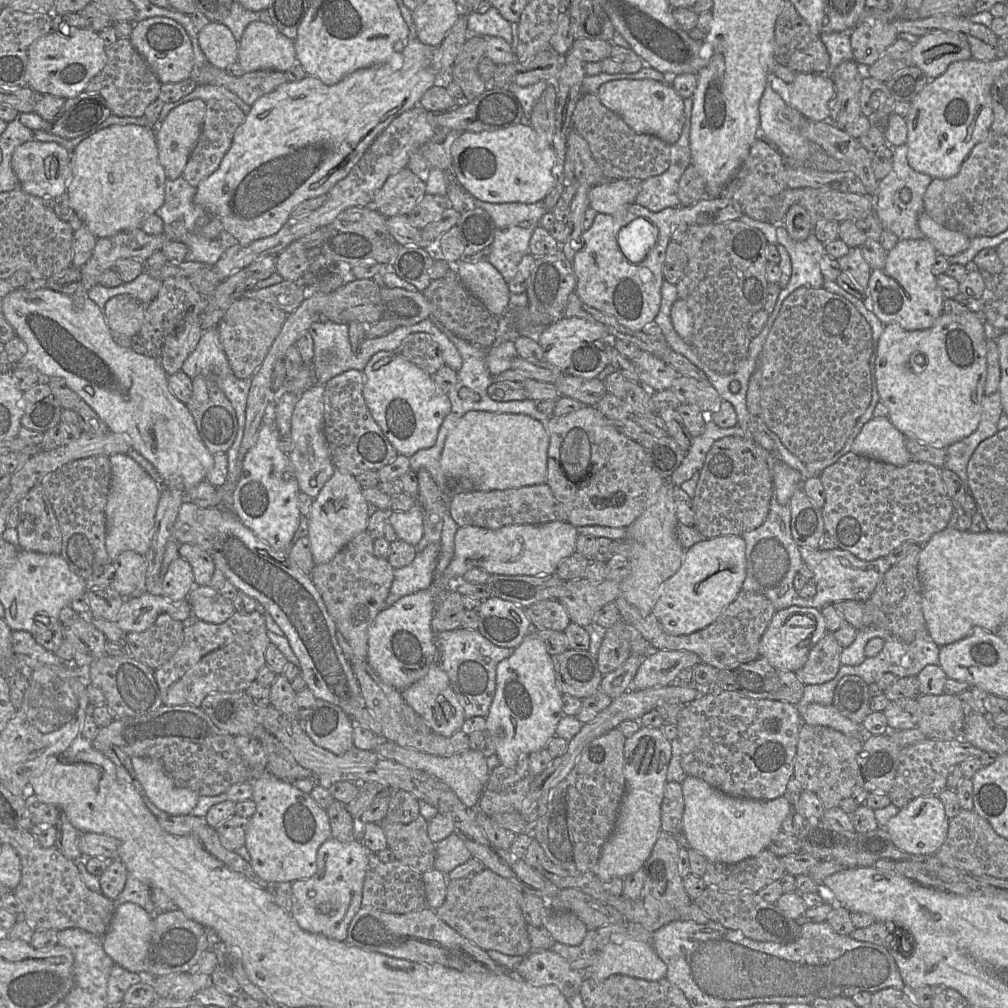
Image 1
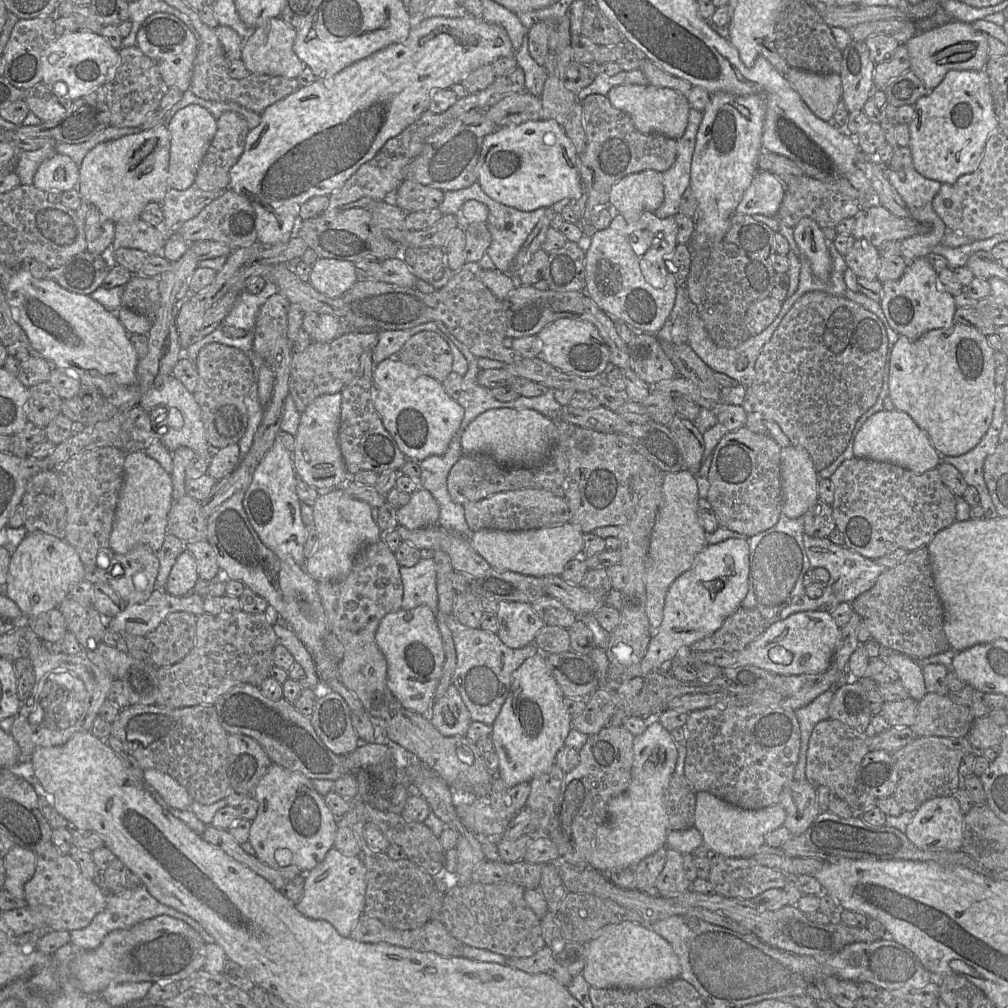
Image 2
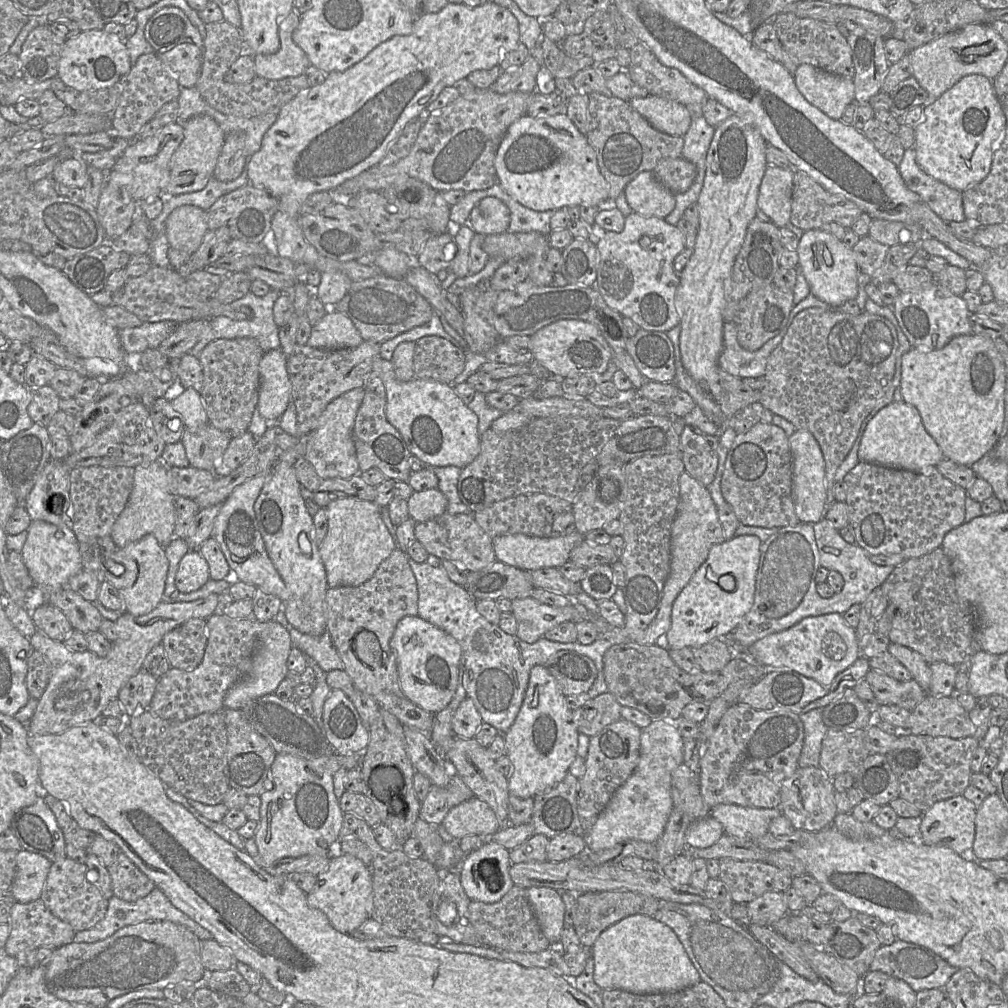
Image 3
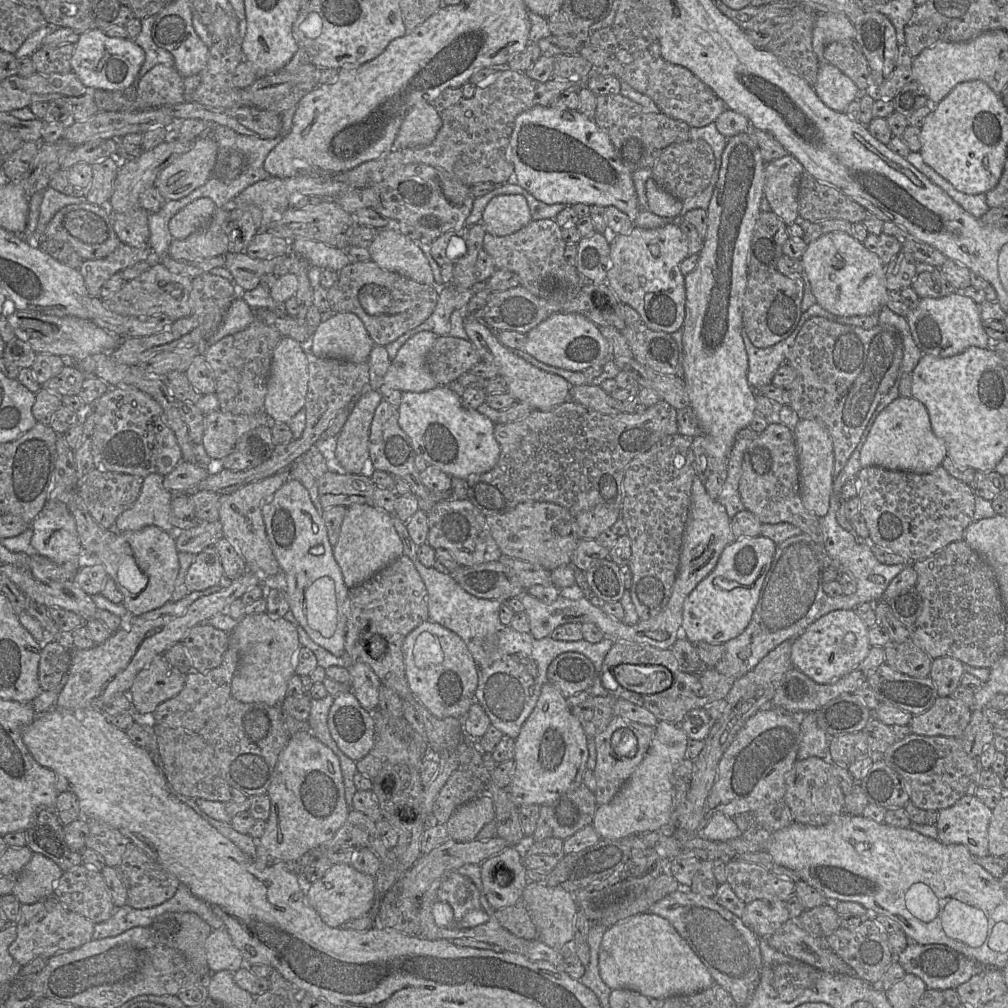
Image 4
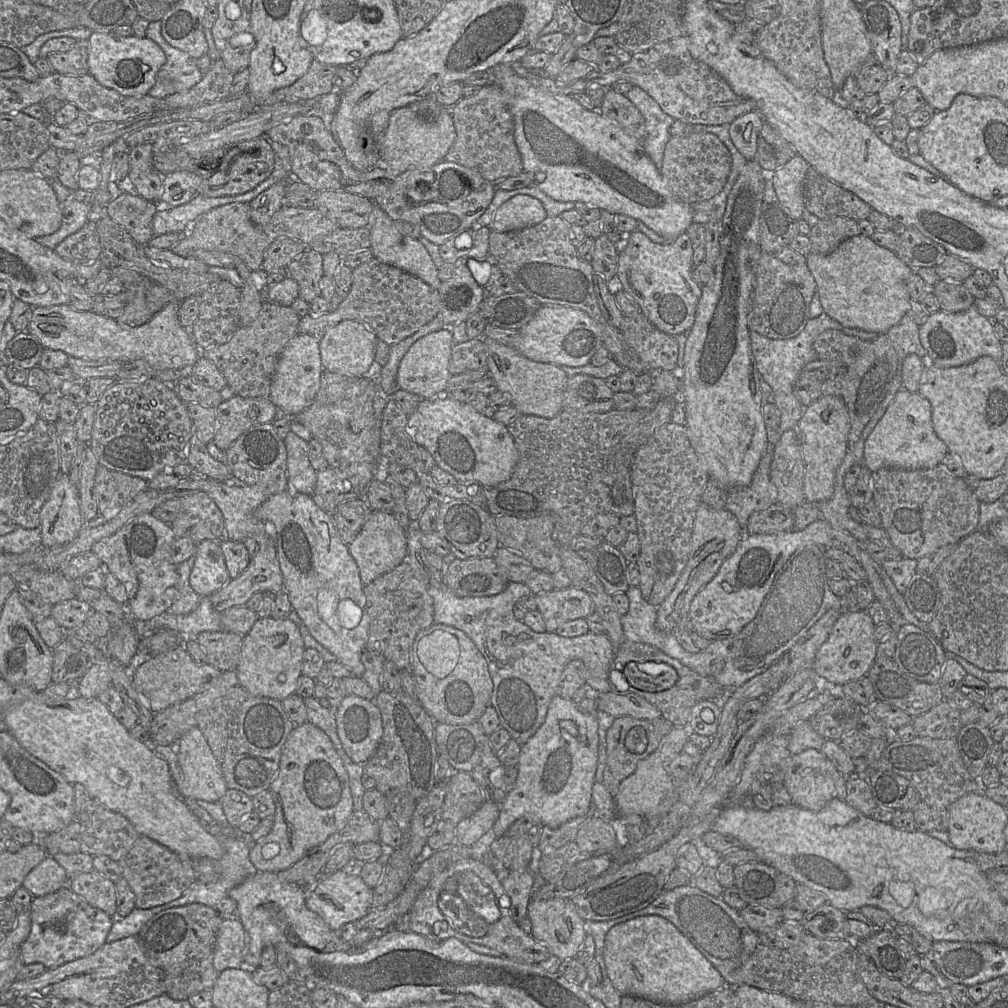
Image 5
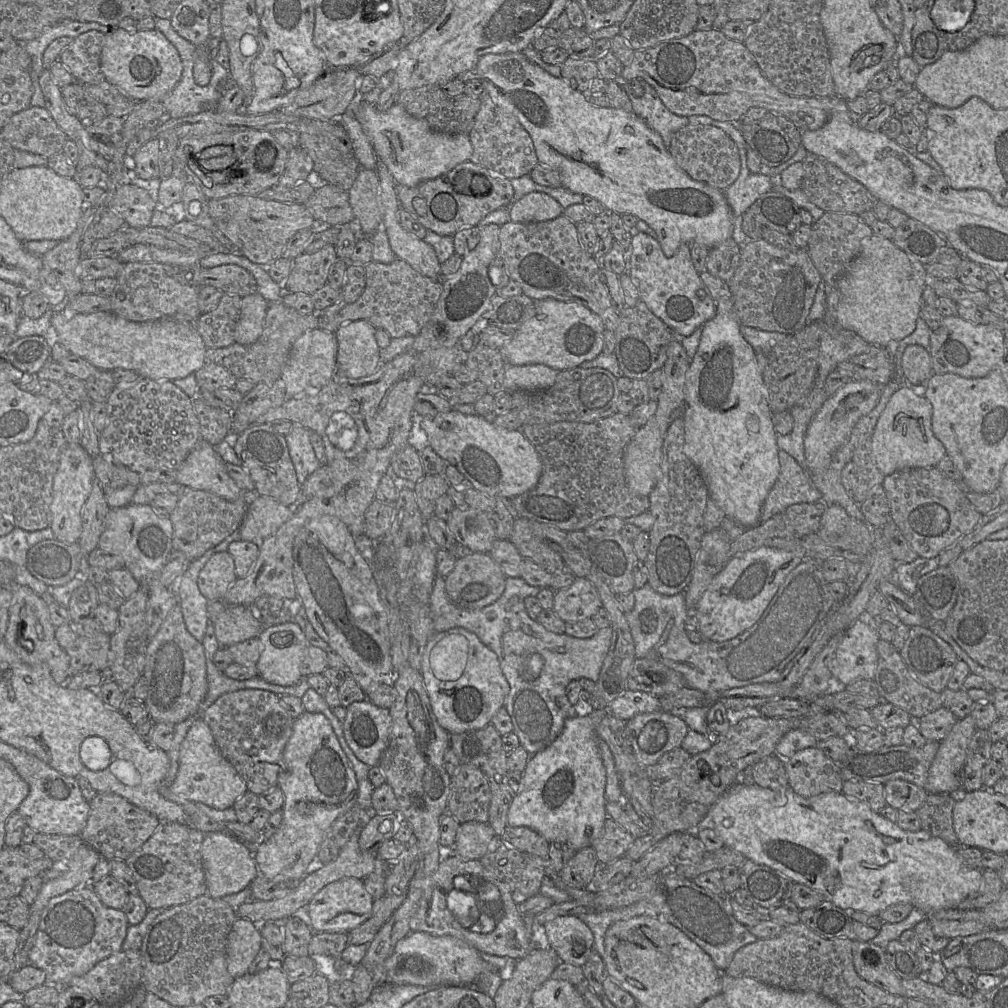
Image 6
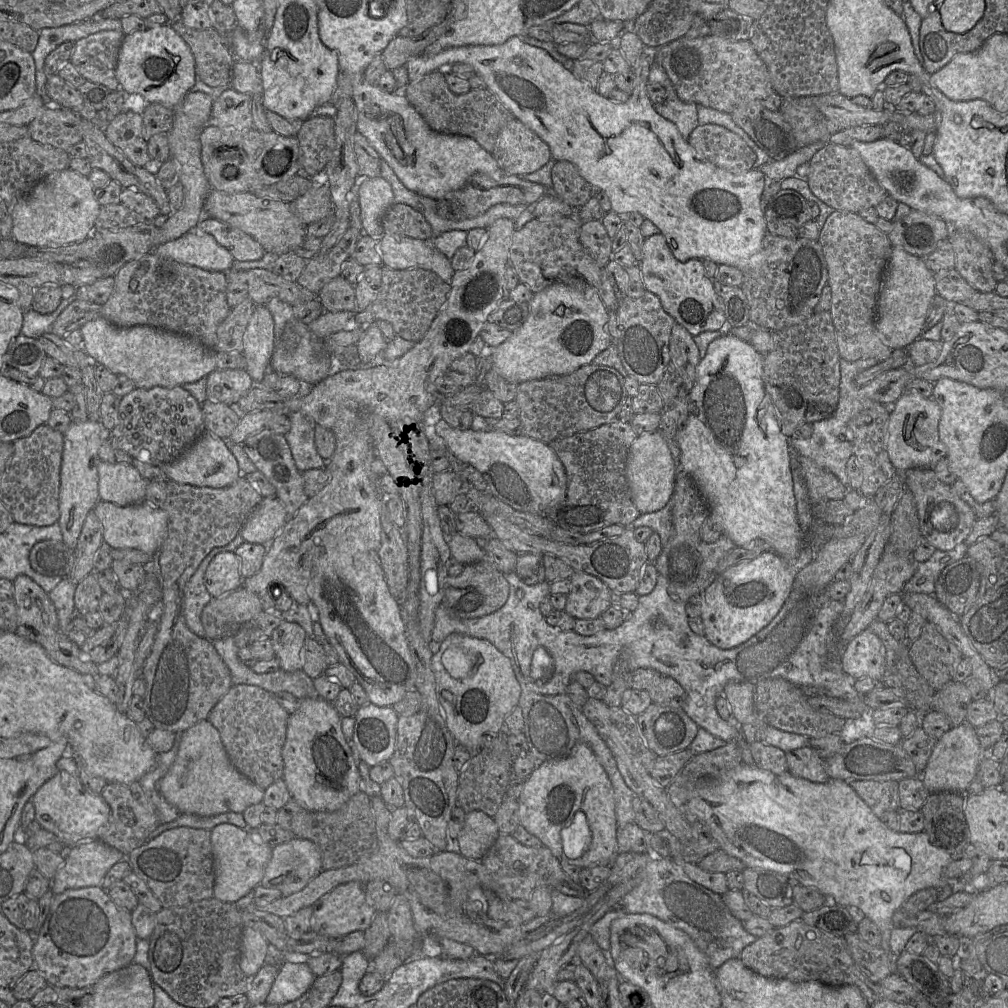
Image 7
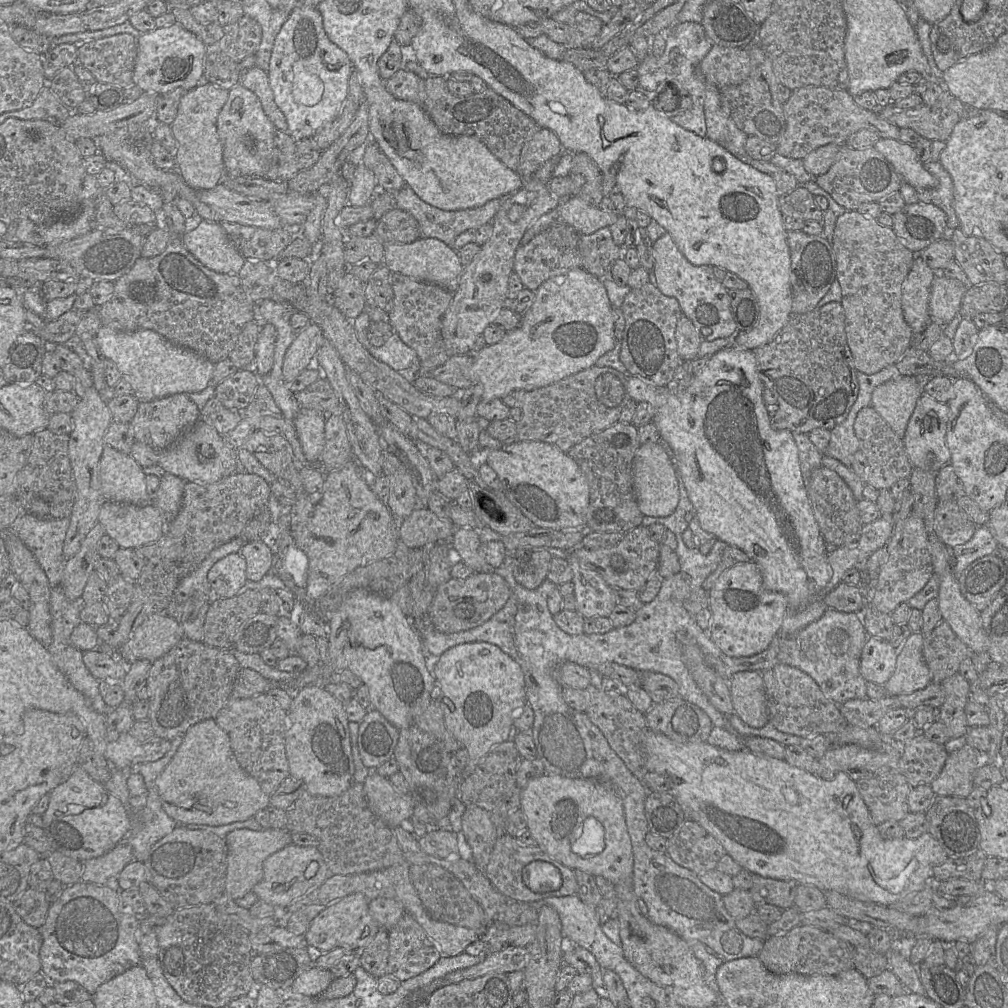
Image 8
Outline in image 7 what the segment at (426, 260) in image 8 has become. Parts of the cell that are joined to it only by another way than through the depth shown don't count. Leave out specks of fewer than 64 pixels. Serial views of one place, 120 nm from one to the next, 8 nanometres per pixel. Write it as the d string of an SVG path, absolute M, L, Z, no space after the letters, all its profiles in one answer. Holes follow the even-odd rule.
M384 233L379 239L381 267L393 270L423 268L451 283L454 269L451 260L437 250L430 240L420 240Z

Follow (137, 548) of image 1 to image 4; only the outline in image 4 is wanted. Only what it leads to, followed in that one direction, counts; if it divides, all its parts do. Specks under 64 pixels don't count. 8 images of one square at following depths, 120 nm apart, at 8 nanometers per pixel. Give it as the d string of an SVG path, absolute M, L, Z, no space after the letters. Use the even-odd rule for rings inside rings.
M149 474L143 478L142 488L135 503L116 520L116 533L137 531L147 526L157 526L172 533L170 501L172 494L163 485L164 477Z

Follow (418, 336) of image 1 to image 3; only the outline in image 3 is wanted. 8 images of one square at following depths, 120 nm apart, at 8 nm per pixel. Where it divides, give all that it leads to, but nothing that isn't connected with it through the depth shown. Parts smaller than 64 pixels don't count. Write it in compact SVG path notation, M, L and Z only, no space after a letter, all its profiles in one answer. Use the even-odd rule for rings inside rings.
M440 336L415 342L413 369L416 378L452 384L465 367L464 351Z

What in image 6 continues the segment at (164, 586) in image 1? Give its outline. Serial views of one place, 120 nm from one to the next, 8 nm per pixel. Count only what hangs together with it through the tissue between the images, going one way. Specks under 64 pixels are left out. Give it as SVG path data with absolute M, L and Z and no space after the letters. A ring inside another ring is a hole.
M228 551L214 553L197 578L200 592L209 601L223 600L237 579L235 563Z

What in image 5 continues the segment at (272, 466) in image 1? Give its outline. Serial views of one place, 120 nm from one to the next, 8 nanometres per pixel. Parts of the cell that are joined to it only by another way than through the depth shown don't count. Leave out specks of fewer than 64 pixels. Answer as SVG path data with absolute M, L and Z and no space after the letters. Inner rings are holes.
M289 491L277 493L270 496L266 501L260 504L253 512L254 516L261 521L272 523L272 539L275 542L278 554L280 568L283 574L284 592L287 593L292 605L292 609L299 615L303 623L309 629L311 635L332 654L337 657L337 660L346 666L355 677L362 677L365 667L361 661L362 654L365 650L366 643L369 637L370 617L367 608L367 598L364 593L364 584L360 578L358 565L349 552L348 545L341 539L337 528L335 527L331 515L324 509L317 506L310 495L297 493L292 495Z

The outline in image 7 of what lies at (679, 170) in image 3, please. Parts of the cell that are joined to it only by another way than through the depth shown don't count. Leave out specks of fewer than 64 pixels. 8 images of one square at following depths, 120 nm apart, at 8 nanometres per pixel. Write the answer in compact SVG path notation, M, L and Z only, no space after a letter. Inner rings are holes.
M698 125L687 142L697 155L721 169L734 174L754 169L755 152L738 135L723 126Z

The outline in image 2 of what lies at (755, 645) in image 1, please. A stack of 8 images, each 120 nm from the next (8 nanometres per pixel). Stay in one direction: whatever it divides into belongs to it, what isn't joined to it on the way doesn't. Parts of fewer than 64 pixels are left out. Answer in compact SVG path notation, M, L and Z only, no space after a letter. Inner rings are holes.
M739 607L712 635L696 641L691 651L739 651L759 637L766 629L765 619L755 608Z

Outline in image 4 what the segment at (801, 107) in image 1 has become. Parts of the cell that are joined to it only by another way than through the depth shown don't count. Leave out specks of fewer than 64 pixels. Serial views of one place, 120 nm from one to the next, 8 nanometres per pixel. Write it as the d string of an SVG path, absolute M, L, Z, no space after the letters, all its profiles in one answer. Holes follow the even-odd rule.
M819 63L817 80L813 88L821 101L836 112L846 113L854 99L860 100L860 90L856 84L829 63Z

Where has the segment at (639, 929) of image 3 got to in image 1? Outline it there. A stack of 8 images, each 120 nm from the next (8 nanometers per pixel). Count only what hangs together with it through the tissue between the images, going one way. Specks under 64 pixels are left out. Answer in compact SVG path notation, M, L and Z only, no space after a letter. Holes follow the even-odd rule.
M627 939L607 944L597 955L597 960L583 973L597 981L614 974L656 981L665 978L666 972L667 966L652 944Z

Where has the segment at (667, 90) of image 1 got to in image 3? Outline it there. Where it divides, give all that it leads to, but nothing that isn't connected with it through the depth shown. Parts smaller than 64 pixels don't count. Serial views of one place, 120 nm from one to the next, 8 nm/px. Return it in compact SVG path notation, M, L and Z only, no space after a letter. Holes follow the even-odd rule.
M648 95L633 98L629 104L655 129L671 136L684 137L692 122L684 105L665 97Z

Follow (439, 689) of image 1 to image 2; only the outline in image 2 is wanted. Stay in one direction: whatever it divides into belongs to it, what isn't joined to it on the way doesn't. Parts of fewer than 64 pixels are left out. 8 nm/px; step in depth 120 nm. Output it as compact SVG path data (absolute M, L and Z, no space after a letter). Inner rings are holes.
M451 684L445 694L436 699L431 706L427 719L444 736L465 736L472 722L470 712L464 704L458 690Z

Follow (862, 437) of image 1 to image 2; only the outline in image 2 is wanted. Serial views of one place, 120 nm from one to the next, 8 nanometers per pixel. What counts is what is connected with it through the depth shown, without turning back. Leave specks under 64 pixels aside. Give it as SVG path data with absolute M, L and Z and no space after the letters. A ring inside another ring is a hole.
M882 410L869 417L855 436L853 453L856 458L894 464L916 474L937 468L941 463L941 455L928 436L907 413L897 410Z

